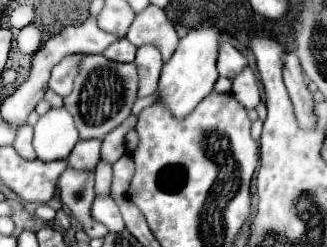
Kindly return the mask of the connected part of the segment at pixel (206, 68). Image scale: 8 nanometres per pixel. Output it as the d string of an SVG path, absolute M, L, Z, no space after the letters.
M203 21L195 29L191 29L181 41L169 63L163 65L161 79L159 79L159 91L161 91L161 103L165 103L175 117L189 115L195 105L207 97L213 91L213 85L217 81L217 55L219 55L219 37L221 29L215 21Z

